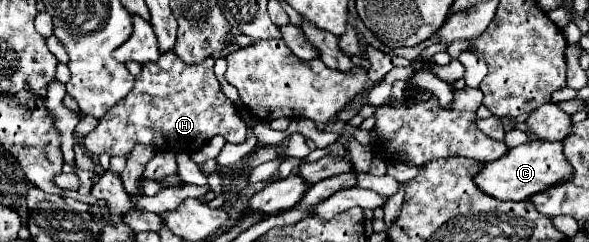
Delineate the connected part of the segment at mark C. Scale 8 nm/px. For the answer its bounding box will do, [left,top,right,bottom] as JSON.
[475,140,573,200]

